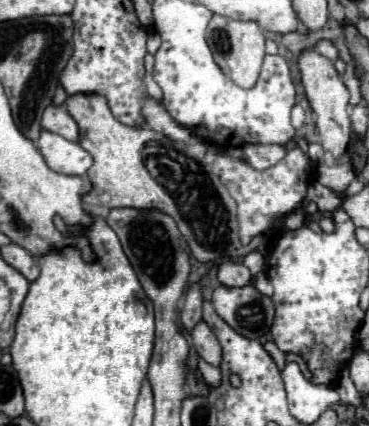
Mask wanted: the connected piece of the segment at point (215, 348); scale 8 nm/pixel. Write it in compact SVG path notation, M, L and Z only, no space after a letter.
M200 322L194 326L194 330L190 332L192 336L192 344L196 348L196 352L200 354L202 360L206 360L212 366L220 366L222 364L222 348L220 342L216 340L214 332L210 330L210 326L206 322Z

